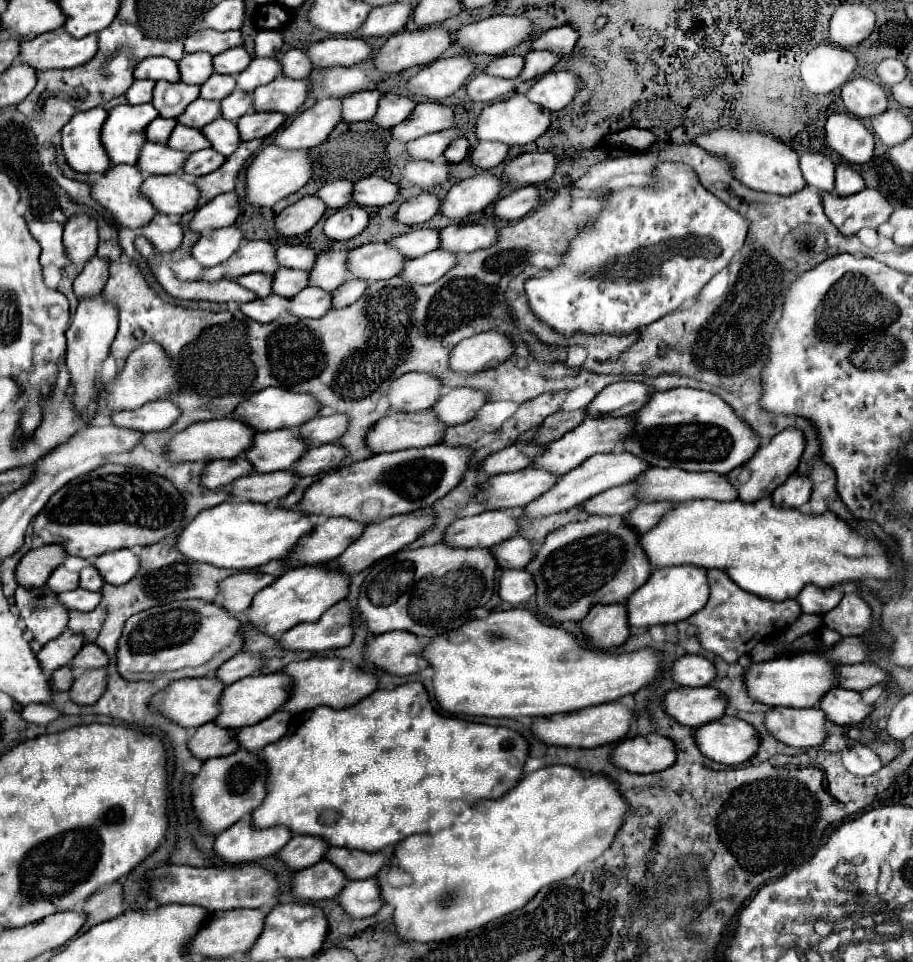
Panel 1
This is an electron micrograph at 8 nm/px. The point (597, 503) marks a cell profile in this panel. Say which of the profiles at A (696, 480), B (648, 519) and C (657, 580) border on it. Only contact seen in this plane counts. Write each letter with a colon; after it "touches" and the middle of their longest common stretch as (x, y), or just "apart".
A: touches (636, 491)
B: touches (630, 510)
C: apart

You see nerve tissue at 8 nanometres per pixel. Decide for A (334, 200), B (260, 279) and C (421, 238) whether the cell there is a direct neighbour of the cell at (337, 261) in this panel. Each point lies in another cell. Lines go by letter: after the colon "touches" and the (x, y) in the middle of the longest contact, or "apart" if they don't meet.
A: apart
B: apart
C: apart

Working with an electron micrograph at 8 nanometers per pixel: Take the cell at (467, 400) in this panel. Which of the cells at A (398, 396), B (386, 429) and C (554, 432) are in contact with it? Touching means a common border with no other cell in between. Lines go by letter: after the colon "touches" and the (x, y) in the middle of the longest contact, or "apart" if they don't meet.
A: touches (437, 399)
B: touches (436, 418)
C: apart

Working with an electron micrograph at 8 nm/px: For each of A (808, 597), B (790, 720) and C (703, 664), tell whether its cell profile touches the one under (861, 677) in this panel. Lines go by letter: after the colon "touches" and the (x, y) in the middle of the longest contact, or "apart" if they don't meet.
A: apart
B: apart
C: apart

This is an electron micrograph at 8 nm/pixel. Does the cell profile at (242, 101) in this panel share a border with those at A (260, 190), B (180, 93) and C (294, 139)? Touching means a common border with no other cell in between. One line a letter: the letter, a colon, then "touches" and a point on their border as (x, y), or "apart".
A: apart
B: apart
C: apart

